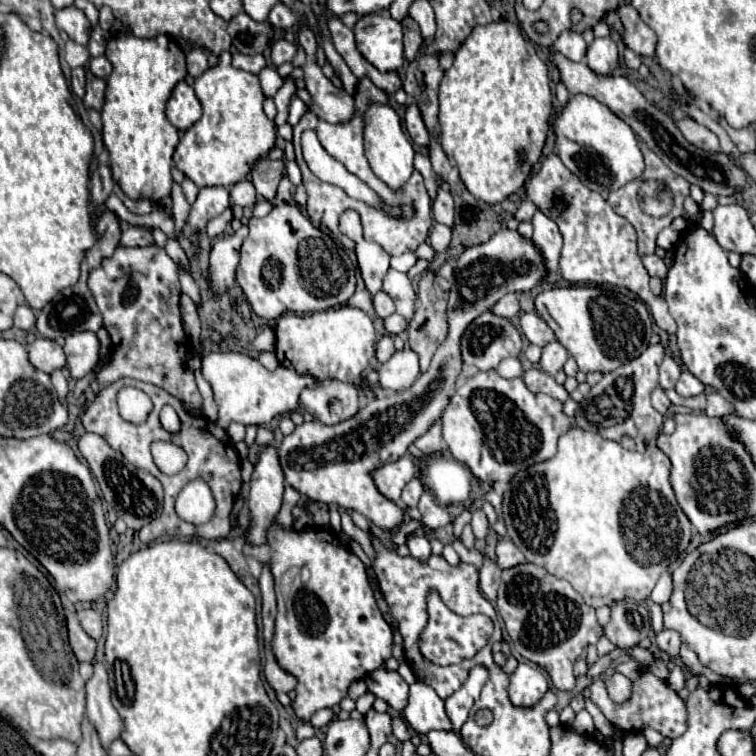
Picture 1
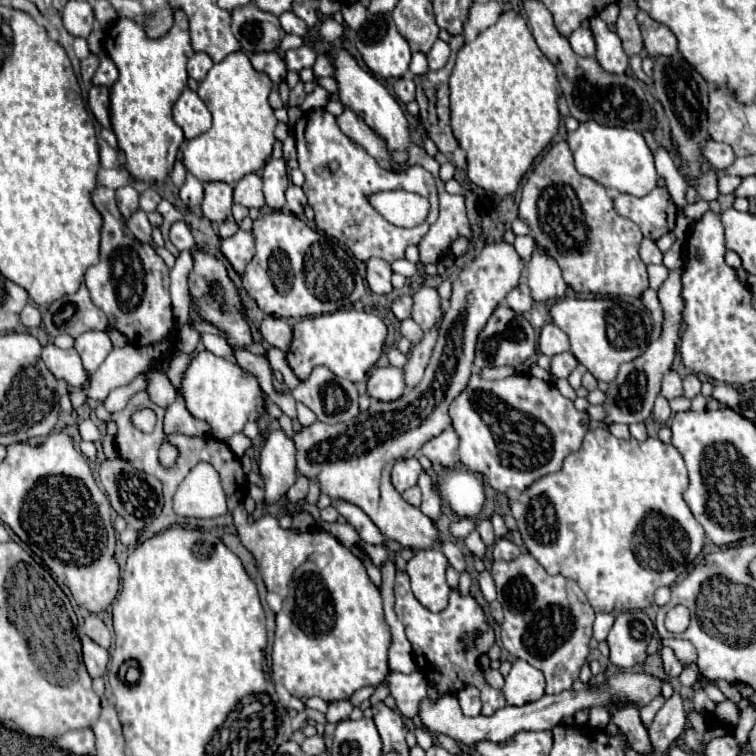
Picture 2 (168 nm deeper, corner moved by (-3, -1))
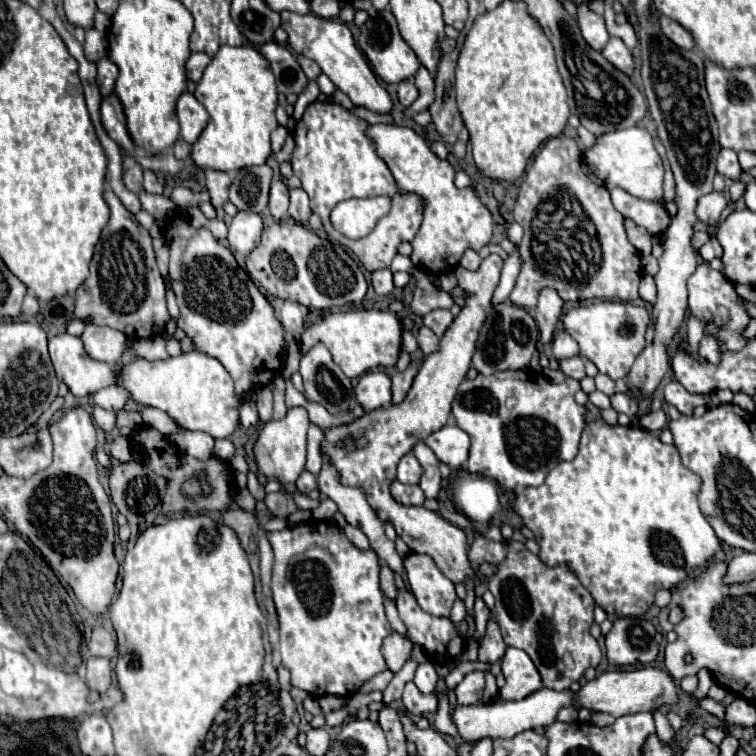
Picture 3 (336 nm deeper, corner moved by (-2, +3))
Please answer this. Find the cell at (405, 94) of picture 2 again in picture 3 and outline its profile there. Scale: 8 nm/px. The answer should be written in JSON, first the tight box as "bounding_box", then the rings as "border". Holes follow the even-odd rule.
{"bounding_box":[397,80,417,108],"border":[[[403,80],[403,82],[399,82],[397,96],[399,96],[399,102],[401,102],[405,108],[411,106],[411,104],[415,102],[415,98],[417,98],[417,88],[415,88],[415,84],[413,84],[411,80]]]}

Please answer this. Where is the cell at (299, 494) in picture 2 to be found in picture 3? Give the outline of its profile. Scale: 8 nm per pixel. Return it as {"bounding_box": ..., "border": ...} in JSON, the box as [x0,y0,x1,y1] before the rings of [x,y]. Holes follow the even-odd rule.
{"bounding_box":[295,470,317,494],"border":[[[305,470],[305,472],[297,478],[295,486],[297,486],[297,492],[301,492],[301,494],[309,494],[309,492],[317,486],[317,480],[315,480],[315,476],[313,476],[311,472]]]}

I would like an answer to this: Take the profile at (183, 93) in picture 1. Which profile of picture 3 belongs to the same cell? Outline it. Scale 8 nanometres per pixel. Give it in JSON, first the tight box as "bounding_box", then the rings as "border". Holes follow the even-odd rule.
{"bounding_box":[177,92,209,144],"border":[[[183,92],[177,98],[177,118],[181,124],[181,138],[193,144],[199,138],[201,130],[207,126],[209,112],[191,92]]]}

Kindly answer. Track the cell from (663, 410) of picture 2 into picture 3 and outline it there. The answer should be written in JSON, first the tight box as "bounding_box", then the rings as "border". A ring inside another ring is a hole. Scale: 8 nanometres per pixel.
{"bounding_box":[641,410,667,432],"border":[[[657,410],[657,412],[649,412],[641,418],[641,428],[645,430],[651,430],[651,432],[657,432],[657,430],[663,430],[667,424],[667,416],[663,410]]]}

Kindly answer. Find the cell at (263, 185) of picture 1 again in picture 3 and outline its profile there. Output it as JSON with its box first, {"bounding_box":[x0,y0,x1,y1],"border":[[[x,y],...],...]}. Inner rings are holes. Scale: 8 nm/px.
{"bounding_box":[269,178,289,220],"border":[[[273,178],[271,182],[271,192],[269,192],[269,208],[275,220],[281,220],[287,216],[287,206],[289,206],[289,190],[287,184],[281,178]]]}

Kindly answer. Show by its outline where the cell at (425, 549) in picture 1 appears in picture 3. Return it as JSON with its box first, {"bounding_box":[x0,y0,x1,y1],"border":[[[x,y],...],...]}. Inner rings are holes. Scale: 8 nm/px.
{"bounding_box":[405,552,457,616],"border":[[[417,552],[407,554],[405,572],[409,588],[425,612],[431,616],[445,616],[451,612],[451,604],[457,598],[455,586],[443,576],[431,556]]]}

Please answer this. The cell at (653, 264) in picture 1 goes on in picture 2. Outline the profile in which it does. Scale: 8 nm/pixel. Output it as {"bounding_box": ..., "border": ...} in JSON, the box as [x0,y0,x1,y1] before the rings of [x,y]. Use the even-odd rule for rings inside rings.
{"bounding_box":[640,238,662,264],"border":[[[648,238],[642,240],[640,244],[640,258],[646,262],[646,264],[662,264],[662,252],[656,248],[656,244]]]}

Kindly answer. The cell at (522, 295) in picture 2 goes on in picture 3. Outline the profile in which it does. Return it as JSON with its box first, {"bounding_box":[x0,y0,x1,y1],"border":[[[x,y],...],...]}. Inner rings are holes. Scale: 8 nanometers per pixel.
{"bounding_box":[509,136,641,308],"border":[[[555,136],[543,144],[519,188],[513,216],[515,222],[519,222],[525,230],[523,240],[519,244],[523,256],[523,268],[509,296],[509,300],[515,306],[535,308],[539,288],[543,286],[555,288],[567,302],[591,300],[591,298],[601,298],[601,300],[619,298],[627,302],[637,300],[637,286],[641,280],[639,252],[627,240],[625,218],[613,208],[607,186],[587,168],[583,154],[573,138]]]}

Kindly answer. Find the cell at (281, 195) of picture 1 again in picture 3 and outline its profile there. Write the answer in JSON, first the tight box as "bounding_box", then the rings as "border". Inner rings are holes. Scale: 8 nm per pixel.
{"bounding_box":[289,188,311,224],"border":[[[291,188],[289,196],[291,196],[291,202],[289,202],[291,218],[295,218],[295,222],[299,222],[299,224],[307,224],[309,214],[311,214],[307,192],[303,188]]]}

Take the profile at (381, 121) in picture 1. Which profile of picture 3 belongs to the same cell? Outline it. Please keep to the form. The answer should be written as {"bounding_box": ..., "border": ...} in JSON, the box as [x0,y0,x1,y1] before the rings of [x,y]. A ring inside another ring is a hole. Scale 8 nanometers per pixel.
{"bounding_box":[281,12,393,114],"border":[[[283,12],[281,14],[281,28],[289,36],[291,50],[295,54],[303,54],[307,58],[313,58],[321,66],[321,72],[327,74],[331,78],[331,82],[341,92],[345,92],[355,106],[363,106],[363,108],[377,112],[377,114],[389,114],[391,112],[391,108],[393,108],[391,94],[377,82],[377,76],[369,68],[363,54],[355,48],[351,30],[345,24],[325,20],[325,18],[315,16],[311,12],[309,14]]]}

